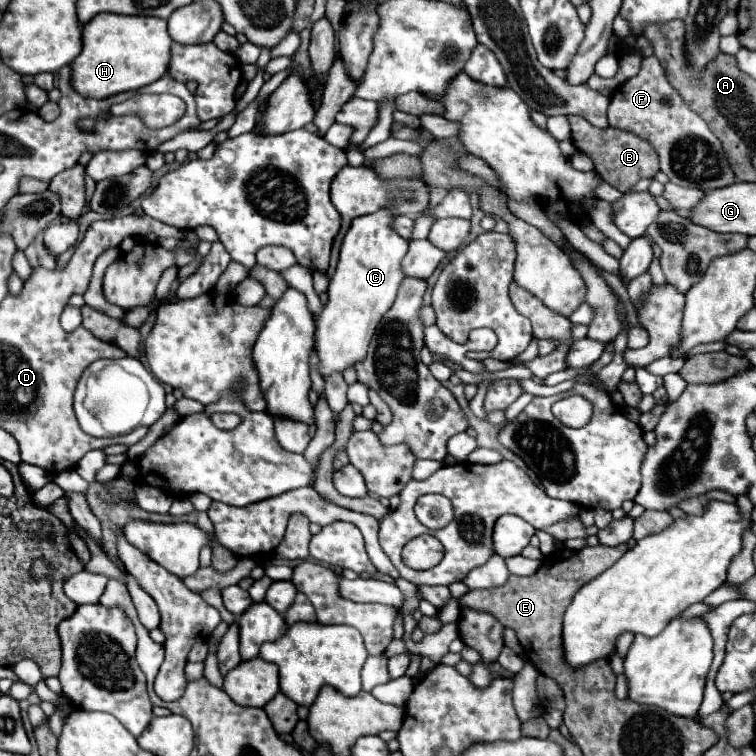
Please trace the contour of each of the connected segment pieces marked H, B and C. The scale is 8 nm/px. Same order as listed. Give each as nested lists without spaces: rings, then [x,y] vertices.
[[[95,15],[91,23],[83,25],[83,49],[69,65],[71,87],[89,99],[107,99],[115,93],[137,91],[167,73],[167,59],[171,49],[167,21],[147,19],[139,15]]]
[[[569,115],[567,119],[571,123],[571,139],[577,145],[577,149],[591,155],[595,161],[595,171],[621,193],[627,193],[639,179],[655,177],[659,173],[659,157],[655,149],[651,147],[649,141],[641,139],[639,135],[613,127],[597,129],[591,127],[591,123],[579,115]]]
[[[389,209],[357,217],[343,239],[337,271],[327,289],[329,301],[319,315],[315,333],[315,349],[321,359],[323,377],[365,359],[379,319],[397,297],[397,289],[405,279],[401,261],[409,249],[409,241],[393,229],[395,217],[397,213]]]

